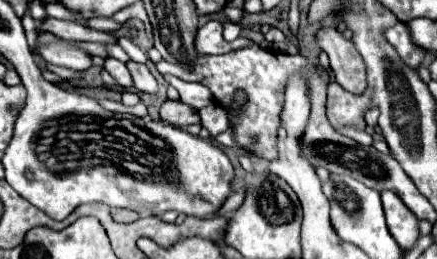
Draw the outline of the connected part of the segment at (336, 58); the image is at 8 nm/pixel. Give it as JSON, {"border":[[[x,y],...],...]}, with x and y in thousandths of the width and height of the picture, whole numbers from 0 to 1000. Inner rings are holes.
{"border":[[[739,100],[721,124],[725,178],[748,201],[767,309],[780,340],[808,363],[831,363],[840,340],[835,309],[835,239],[822,216],[812,170],[785,139],[771,108]]]}

